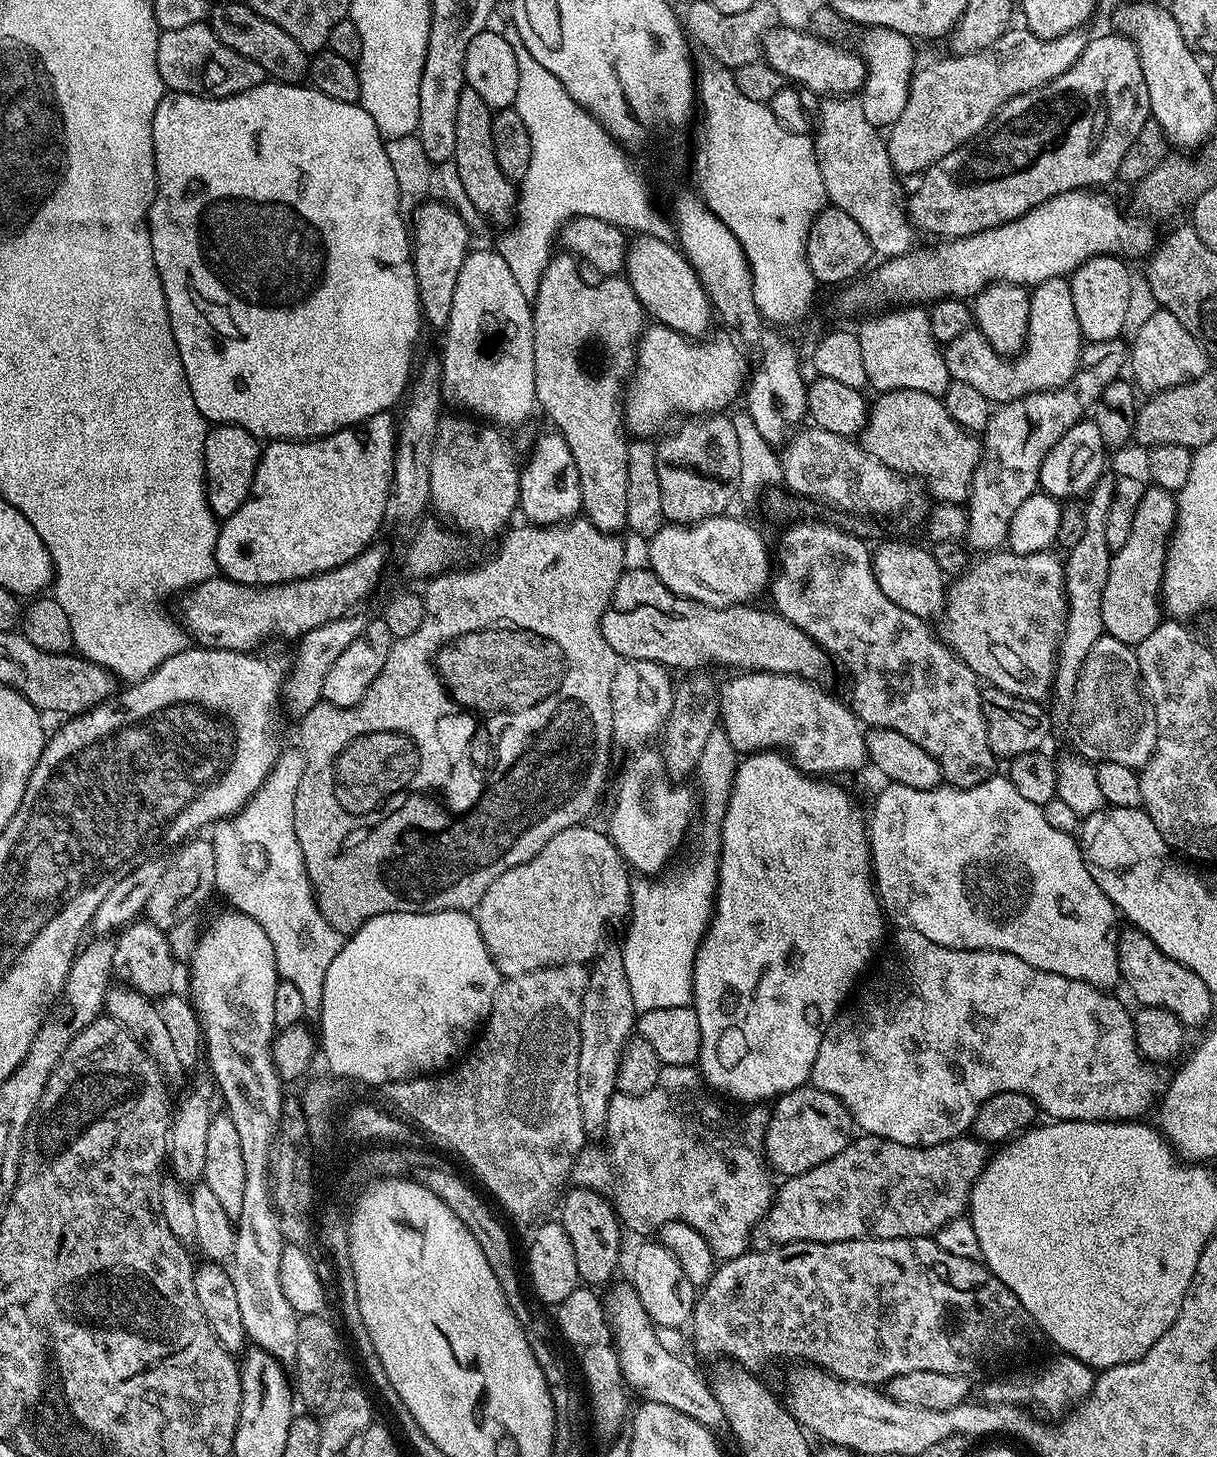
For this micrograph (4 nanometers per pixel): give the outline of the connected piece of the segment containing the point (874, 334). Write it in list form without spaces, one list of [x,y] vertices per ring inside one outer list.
[[[896,306],[893,312],[884,312],[881,316],[872,316],[858,327],[860,345],[862,346],[862,363],[866,366],[868,384],[876,387],[877,393],[894,390],[922,390],[922,394],[943,397],[950,383],[943,362],[942,346],[930,330],[928,308],[924,306]]]

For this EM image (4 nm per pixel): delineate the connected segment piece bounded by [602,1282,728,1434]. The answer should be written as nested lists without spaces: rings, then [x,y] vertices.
[[[631,1282],[613,1283],[603,1293],[604,1313],[608,1316],[611,1339],[624,1375],[625,1385],[633,1393],[636,1392],[647,1403],[670,1406],[670,1410],[678,1410],[694,1422],[706,1426],[711,1432],[720,1434],[728,1427],[726,1414],[722,1414],[722,1406],[718,1406],[718,1398],[714,1398],[711,1383],[703,1380],[684,1356],[675,1356],[658,1343],[656,1325],[646,1314],[646,1306],[642,1306],[642,1298],[638,1298],[638,1290],[634,1290]]]

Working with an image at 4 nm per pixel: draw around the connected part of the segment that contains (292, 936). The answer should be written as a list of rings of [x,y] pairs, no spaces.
[[[285,747],[281,751],[280,756],[274,762],[274,766],[270,770],[270,774],[266,778],[266,782],[262,782],[262,786],[256,793],[252,795],[246,802],[246,806],[241,808],[234,816],[228,817],[226,820],[219,821],[211,829],[210,841],[214,848],[215,857],[215,873],[217,893],[224,895],[232,904],[231,907],[238,912],[244,912],[250,918],[254,918],[254,922],[258,922],[258,926],[262,926],[262,930],[266,932],[266,938],[270,938],[270,946],[274,946],[274,962],[276,963],[276,975],[280,980],[290,982],[302,994],[302,1006],[305,1013],[316,1014],[320,1011],[320,1003],[322,1002],[322,982],[326,982],[326,970],[330,970],[330,962],[334,962],[334,958],[338,958],[338,950],[342,950],[345,937],[338,930],[334,930],[326,922],[326,918],[322,918],[322,914],[316,905],[316,893],[312,890],[312,883],[306,874],[306,862],[302,858],[302,846],[298,846],[298,834],[294,834],[294,794],[298,794],[298,782],[302,782],[302,770],[306,770],[306,762],[304,761],[304,753],[299,747]]]

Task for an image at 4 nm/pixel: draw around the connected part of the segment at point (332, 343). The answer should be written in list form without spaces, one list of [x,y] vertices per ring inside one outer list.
[[[265,82],[250,90],[242,90],[233,96],[217,96],[215,98],[195,96],[189,92],[169,91],[158,102],[158,110],[154,110],[152,137],[154,138],[154,162],[156,163],[156,197],[152,199],[152,205],[148,211],[150,246],[154,250],[154,266],[158,266],[158,278],[162,278],[162,290],[166,294],[168,317],[174,334],[174,342],[178,346],[178,358],[182,358],[182,370],[186,374],[190,394],[194,394],[194,406],[198,406],[200,413],[213,425],[237,424],[239,428],[245,428],[261,441],[271,442],[273,440],[314,440],[321,436],[328,436],[339,428],[351,428],[353,424],[360,424],[366,418],[379,412],[395,409],[396,399],[399,396],[401,399],[405,395],[410,384],[410,373],[414,368],[412,347],[415,346],[416,339],[420,336],[422,315],[419,290],[412,265],[410,228],[405,217],[404,220],[400,217],[402,203],[398,178],[394,174],[394,168],[390,164],[390,158],[387,157],[384,148],[385,137],[381,136],[378,126],[374,126],[374,118],[370,118],[370,114],[366,114],[366,110],[361,108],[359,103],[347,104],[346,102],[338,102],[334,98],[326,98],[326,94],[322,94],[317,88],[305,86],[303,83]]]

